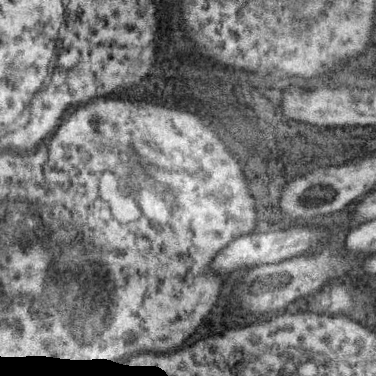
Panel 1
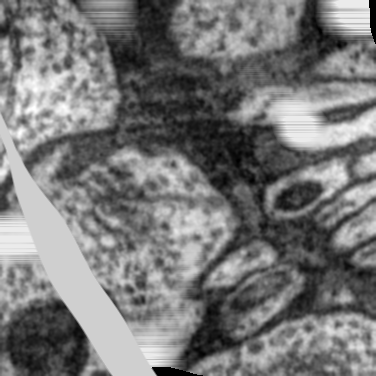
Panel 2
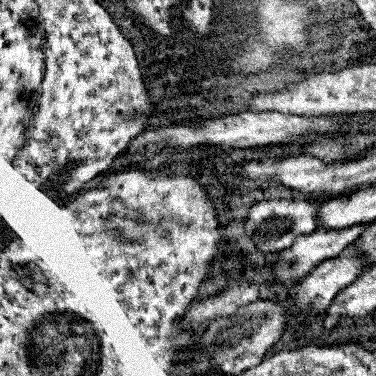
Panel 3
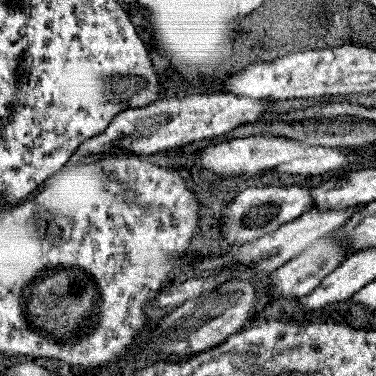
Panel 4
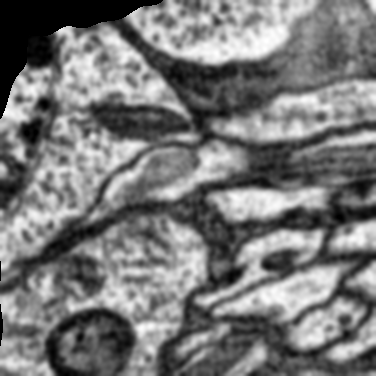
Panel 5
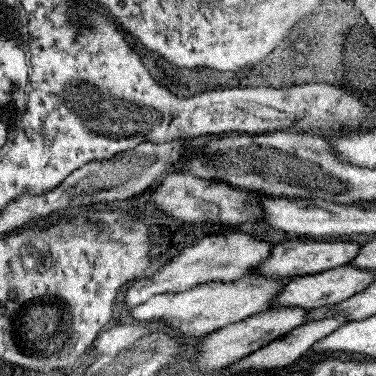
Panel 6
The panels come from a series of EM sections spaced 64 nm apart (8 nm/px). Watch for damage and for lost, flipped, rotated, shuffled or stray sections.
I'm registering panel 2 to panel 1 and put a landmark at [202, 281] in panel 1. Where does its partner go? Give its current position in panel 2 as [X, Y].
[200, 295]

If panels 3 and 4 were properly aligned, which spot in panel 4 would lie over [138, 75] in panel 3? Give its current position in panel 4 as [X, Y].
[132, 46]

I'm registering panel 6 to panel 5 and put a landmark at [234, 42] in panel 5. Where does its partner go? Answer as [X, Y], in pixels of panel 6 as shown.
[204, 43]

